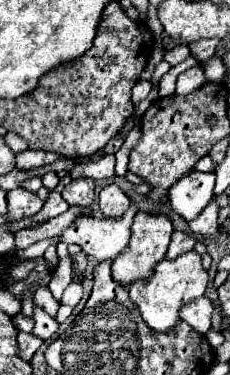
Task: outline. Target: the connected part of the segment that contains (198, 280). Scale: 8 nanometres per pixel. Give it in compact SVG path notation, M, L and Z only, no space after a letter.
M192 250L188 254L178 256L176 260L162 260L156 266L154 276L148 282L130 284L128 294L130 300L140 308L144 322L154 332L168 332L180 322L180 306L204 296L206 286L208 286L208 272L202 268L200 256Z

